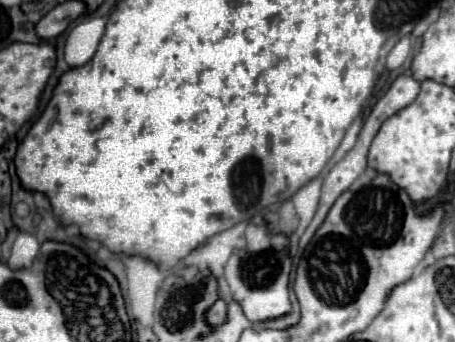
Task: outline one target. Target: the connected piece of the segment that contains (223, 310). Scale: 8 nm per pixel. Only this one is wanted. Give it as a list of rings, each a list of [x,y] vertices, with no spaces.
[[[221,296],[209,310],[205,320],[209,322],[209,326],[221,326],[221,322],[225,322],[227,318],[227,300]]]

